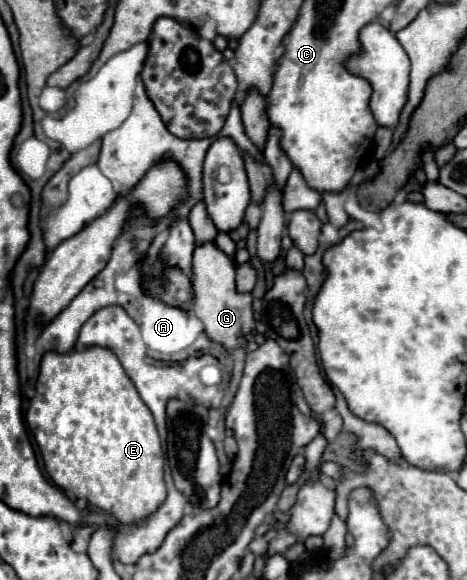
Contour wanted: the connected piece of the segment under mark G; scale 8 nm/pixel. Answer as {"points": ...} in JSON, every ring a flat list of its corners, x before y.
{"points":[[203,244,193,254,193,314,203,322,209,340,221,344,225,350,245,348,247,334,255,330,253,294,239,294,235,288,235,264,215,246]]}

